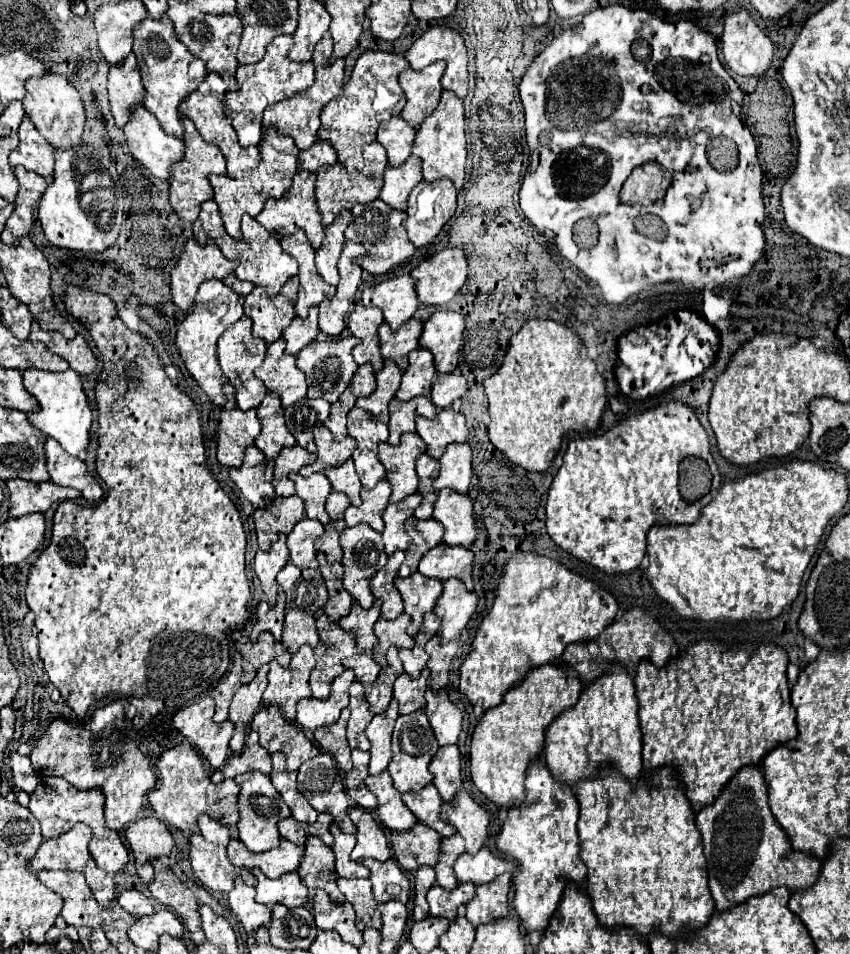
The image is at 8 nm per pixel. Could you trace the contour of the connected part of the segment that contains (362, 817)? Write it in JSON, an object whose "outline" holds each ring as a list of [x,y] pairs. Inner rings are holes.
{"outline":[[[349,806],[349,816],[353,824],[357,826],[357,844],[351,852],[353,860],[359,858],[375,858],[379,862],[385,862],[391,858],[391,850],[385,838],[385,832],[381,824],[373,818],[371,812],[359,808],[359,806]]]}

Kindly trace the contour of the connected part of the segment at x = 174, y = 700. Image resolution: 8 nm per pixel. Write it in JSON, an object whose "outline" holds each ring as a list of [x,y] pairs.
{"outline":[[[69,286],[65,290],[65,308],[71,312],[93,336],[95,346],[101,352],[103,360],[103,374],[99,374],[97,386],[95,386],[95,400],[99,410],[99,446],[97,446],[97,474],[107,486],[107,496],[103,502],[95,506],[75,506],[73,502],[61,502],[53,516],[53,530],[51,530],[51,542],[49,546],[37,556],[37,560],[31,564],[29,580],[25,598],[35,614],[35,628],[38,639],[38,656],[43,660],[45,672],[49,674],[55,688],[61,692],[65,702],[73,708],[73,712],[79,716],[79,720],[85,718],[85,712],[99,702],[105,696],[117,696],[127,698],[137,714],[133,718],[135,728],[143,728],[155,714],[159,714],[163,708],[175,706],[181,708],[201,696],[209,696],[213,692],[213,684],[217,680],[223,680],[227,668],[229,668],[229,628],[233,624],[245,624],[247,614],[247,600],[249,600],[249,584],[245,576],[245,532],[239,518],[239,512],[235,504],[229,500],[229,496],[221,490],[221,486],[213,480],[211,472],[205,464],[205,448],[203,448],[203,434],[200,416],[197,414],[195,402],[179,390],[171,378],[165,374],[161,360],[155,356],[153,346],[149,340],[133,330],[129,330],[113,304],[113,300],[107,294],[93,292],[81,286]]]}

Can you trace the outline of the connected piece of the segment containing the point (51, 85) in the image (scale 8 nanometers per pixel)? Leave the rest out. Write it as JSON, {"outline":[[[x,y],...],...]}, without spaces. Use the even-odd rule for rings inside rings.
{"outline":[[[45,74],[41,78],[29,78],[25,82],[25,98],[23,108],[31,118],[35,128],[49,140],[55,148],[73,148],[81,142],[81,132],[85,124],[85,112],[79,98],[79,92],[67,82],[67,78],[57,74]]]}

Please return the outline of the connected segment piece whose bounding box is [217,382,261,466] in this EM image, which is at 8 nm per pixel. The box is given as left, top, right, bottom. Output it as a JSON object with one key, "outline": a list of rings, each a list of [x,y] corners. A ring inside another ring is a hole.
{"outline":[[[231,382],[223,384],[227,404],[221,410],[219,438],[217,438],[217,460],[225,466],[241,466],[243,452],[259,436],[259,420],[255,410],[243,412],[235,404],[235,388]]]}

